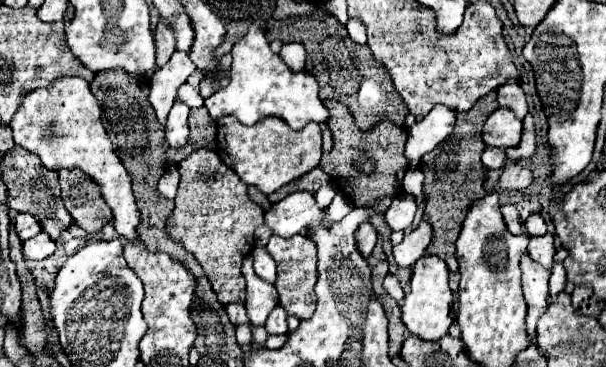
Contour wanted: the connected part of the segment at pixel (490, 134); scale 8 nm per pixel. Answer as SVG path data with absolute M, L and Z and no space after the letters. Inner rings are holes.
M499 107L487 117L481 135L483 141L491 147L499 147L499 149L517 147L523 135L523 121L517 119L513 111Z

